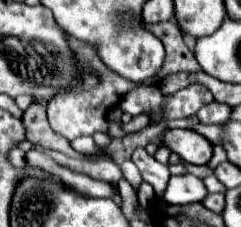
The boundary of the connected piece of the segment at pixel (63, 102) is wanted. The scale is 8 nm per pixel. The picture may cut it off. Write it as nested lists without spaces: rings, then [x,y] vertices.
[[[70,37],[70,45],[72,45],[72,49],[76,51],[76,57],[78,57],[80,61],[90,63],[90,65],[100,73],[102,83],[100,83],[98,87],[90,89],[90,91],[82,91],[82,89],[74,87],[74,93],[72,93],[72,89],[68,89],[68,91],[64,91],[62,95],[54,97],[54,101],[48,103],[48,121],[50,121],[50,127],[52,127],[58,135],[66,137],[68,141],[72,141],[72,139],[76,139],[76,137],[84,137],[84,133],[92,133],[92,135],[98,133],[98,131],[108,133],[108,121],[106,121],[108,111],[114,109],[116,103],[120,103],[120,99],[124,97],[124,93],[128,93],[130,89],[136,87],[134,83],[130,83],[130,81],[126,81],[124,77],[118,77],[114,71],[106,69],[92,47],[84,45],[82,41],[76,41],[74,37]]]

